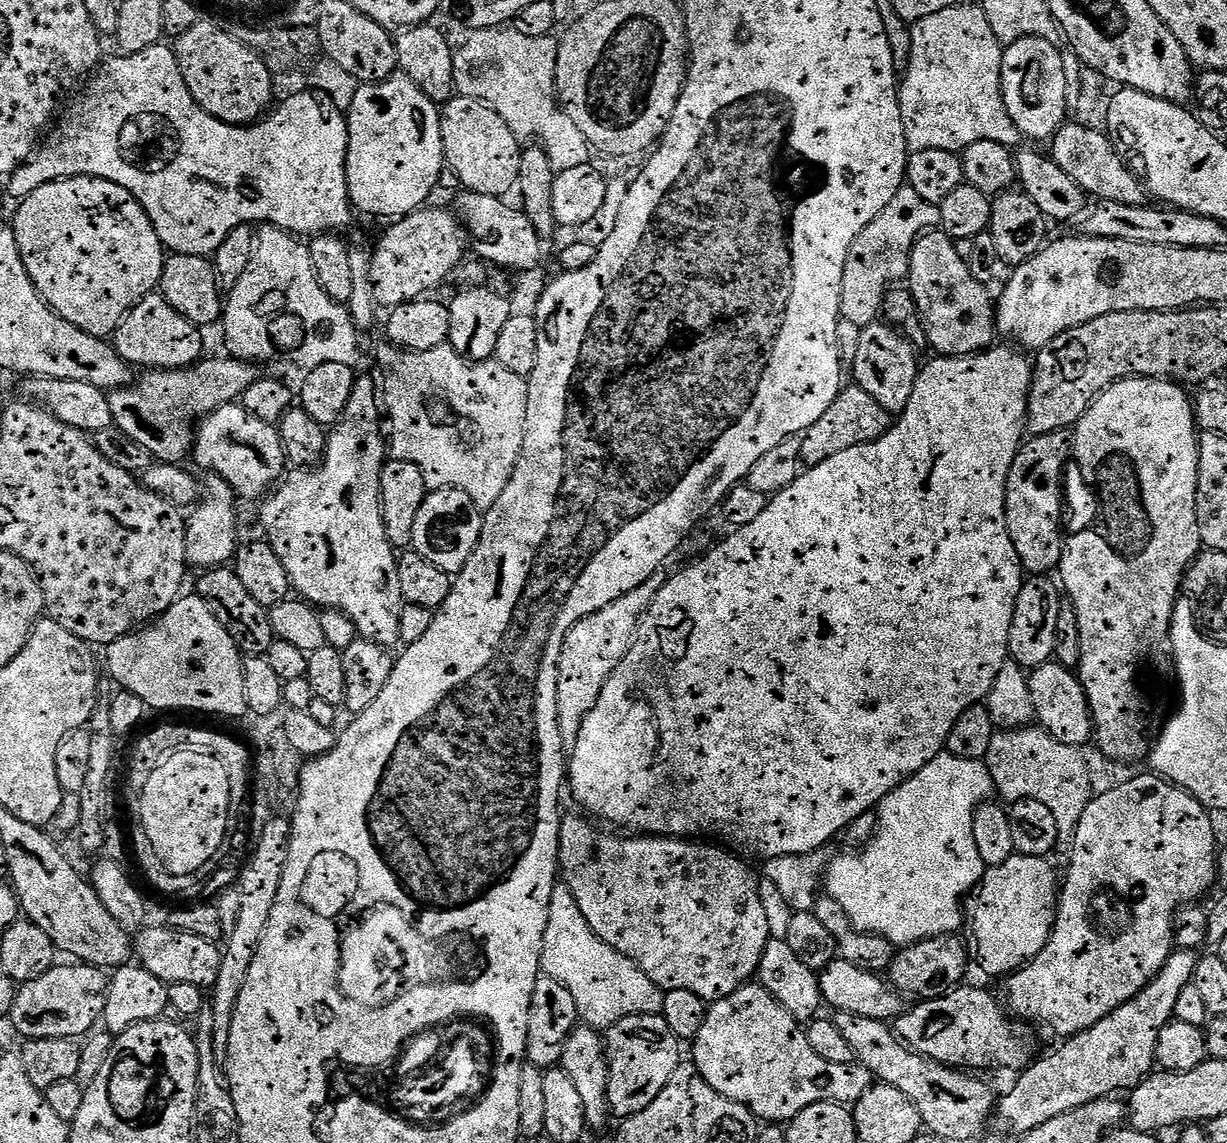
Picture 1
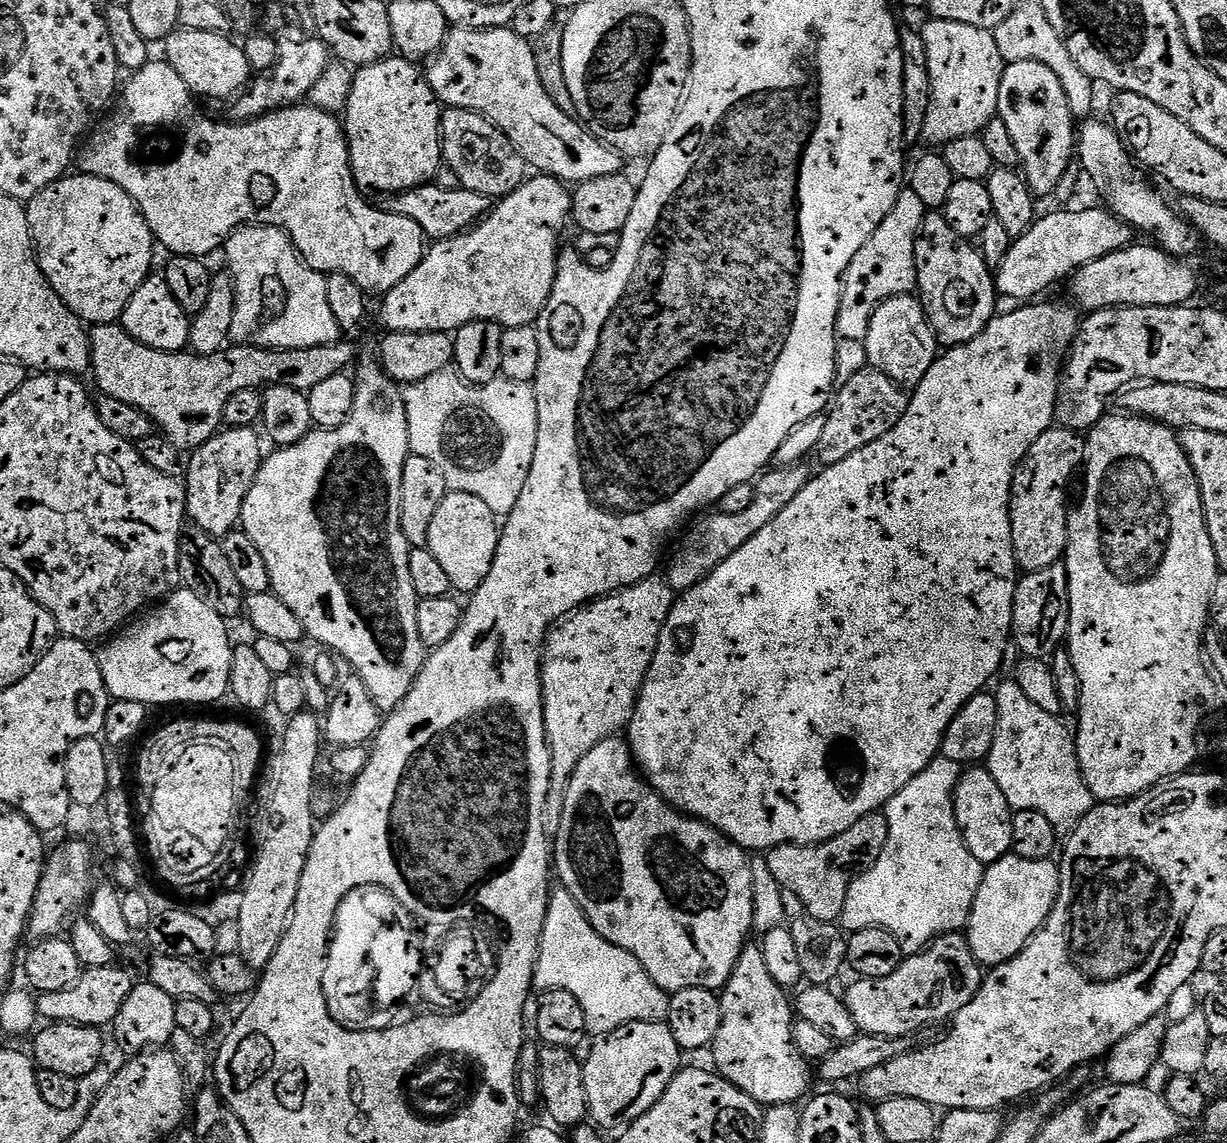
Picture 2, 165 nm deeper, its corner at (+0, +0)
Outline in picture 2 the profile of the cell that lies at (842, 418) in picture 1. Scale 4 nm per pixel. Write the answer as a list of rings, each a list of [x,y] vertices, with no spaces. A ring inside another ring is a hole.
[[[871,366],[858,370],[852,378],[843,381],[839,388],[827,409],[818,445],[821,465],[824,466],[837,464],[842,458],[862,450],[862,446],[885,436],[900,421],[910,399],[909,393],[901,385]]]

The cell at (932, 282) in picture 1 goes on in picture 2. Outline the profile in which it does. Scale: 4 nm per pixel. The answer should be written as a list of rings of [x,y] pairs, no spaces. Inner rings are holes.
[[[932,210],[925,215],[915,237],[918,299],[937,341],[945,349],[970,342],[998,312],[998,293],[989,265],[977,245],[971,239],[959,236],[939,211]]]

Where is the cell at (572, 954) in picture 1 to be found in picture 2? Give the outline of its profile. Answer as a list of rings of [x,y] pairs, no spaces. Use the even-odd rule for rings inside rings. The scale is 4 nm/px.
[[[563,886],[557,887],[551,893],[548,901],[548,913],[544,919],[542,932],[540,934],[540,945],[536,955],[536,969],[532,975],[532,983],[537,989],[547,990],[549,988],[565,988],[570,990],[582,1002],[582,1010],[586,1014],[586,1022],[593,1037],[599,1038],[612,1032],[615,1028],[621,1028],[623,1024],[632,1024],[636,1020],[655,1020],[664,1022],[668,1019],[669,993],[660,988],[652,981],[650,974],[624,948],[618,947],[614,942],[602,938],[598,930],[586,918],[582,906]]]

